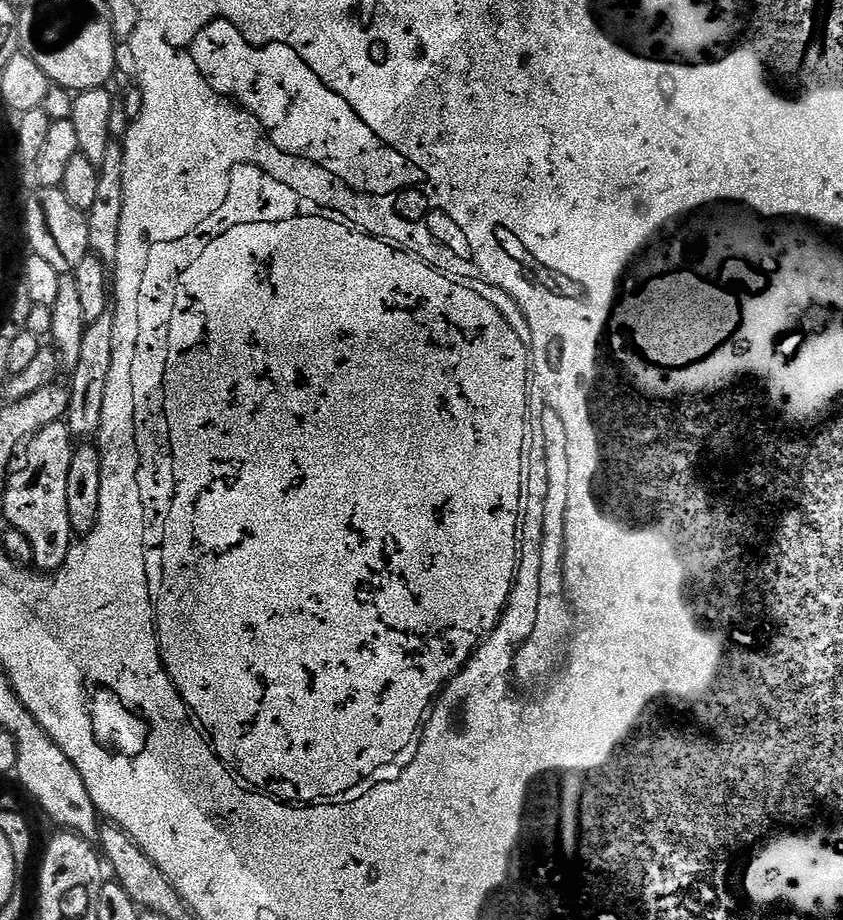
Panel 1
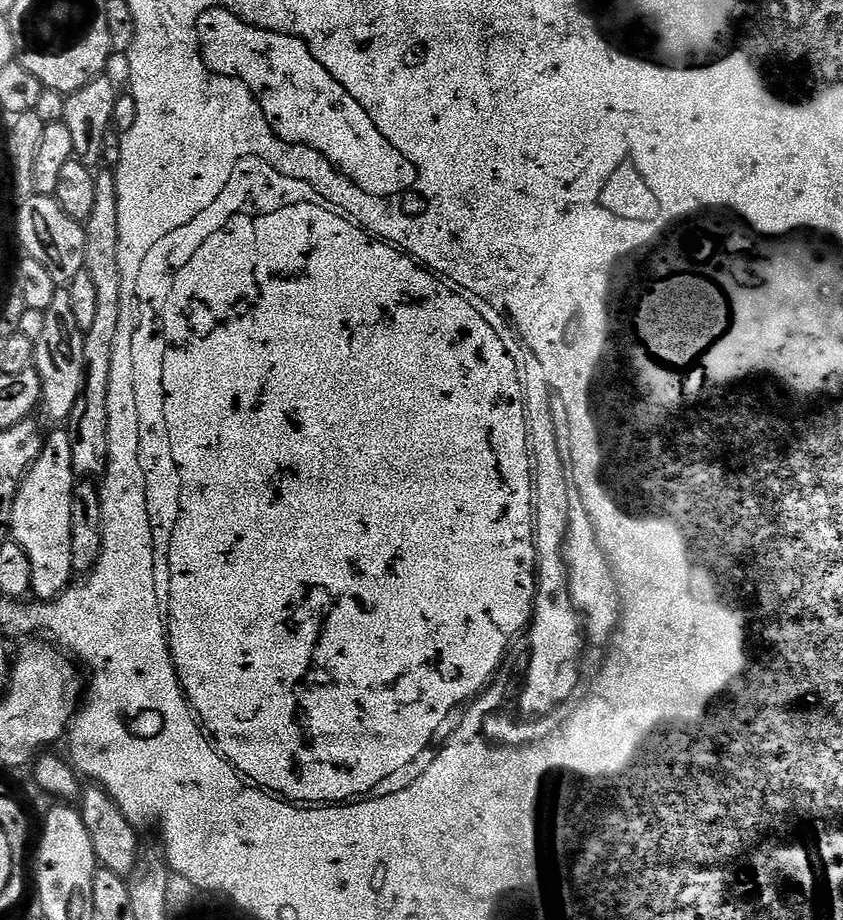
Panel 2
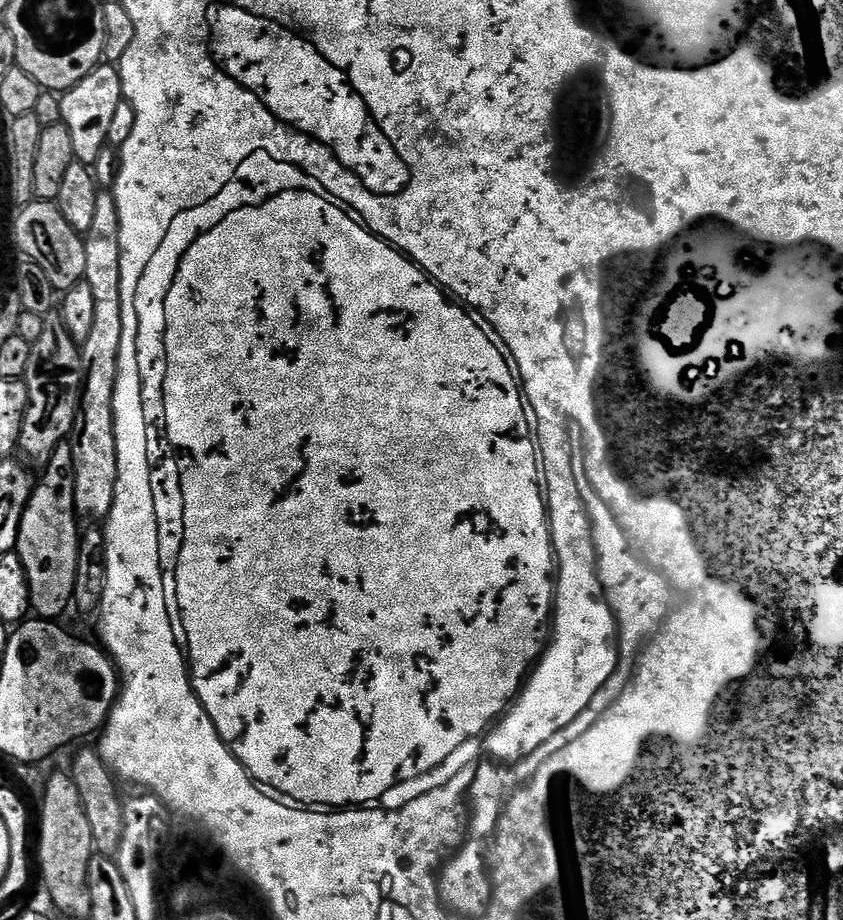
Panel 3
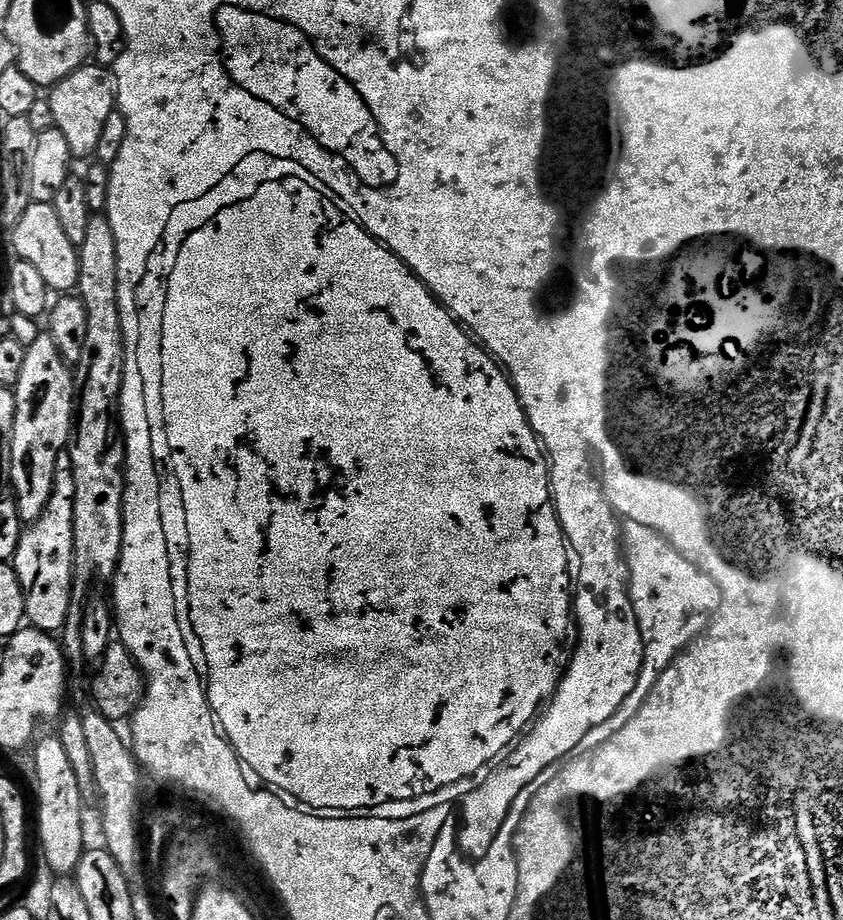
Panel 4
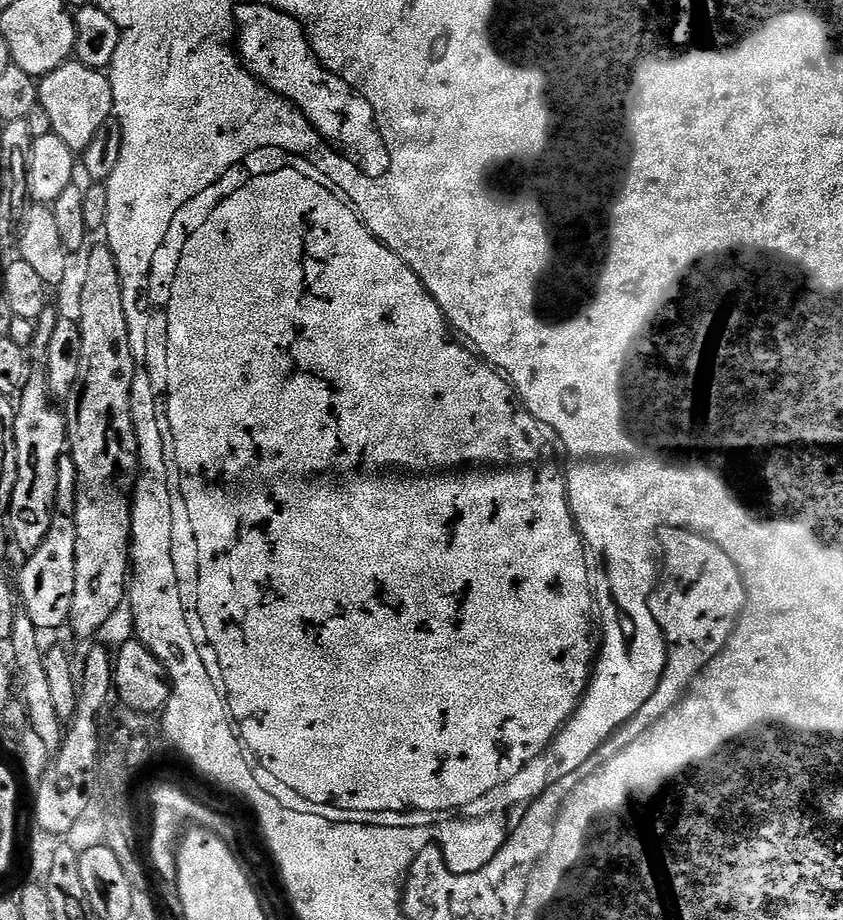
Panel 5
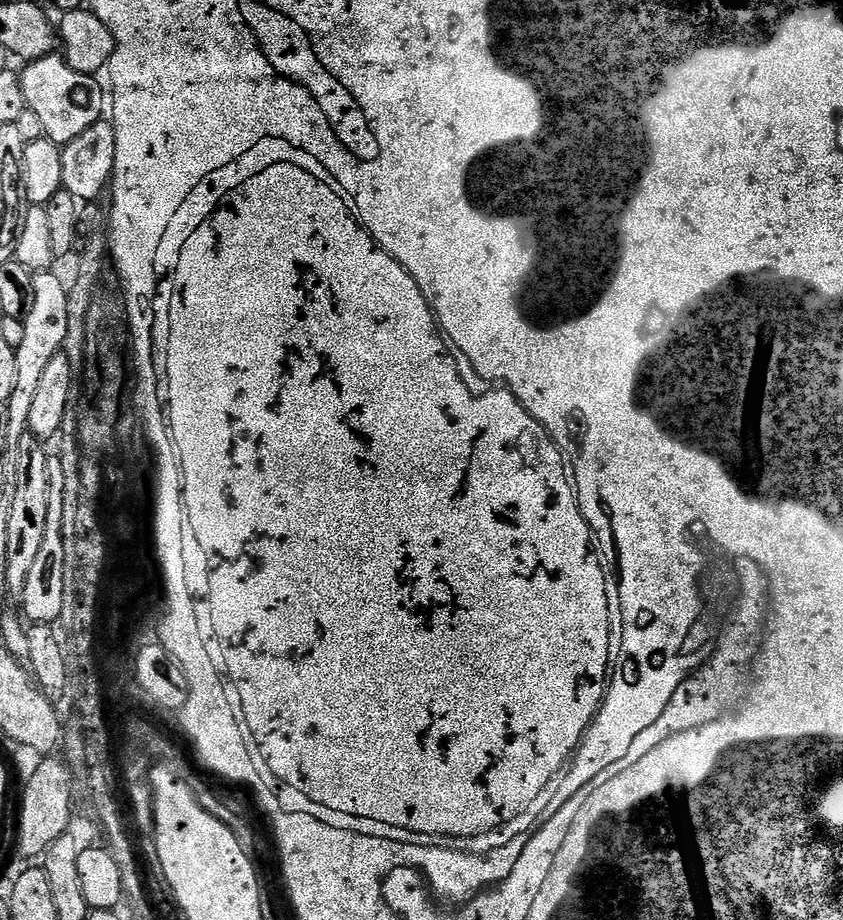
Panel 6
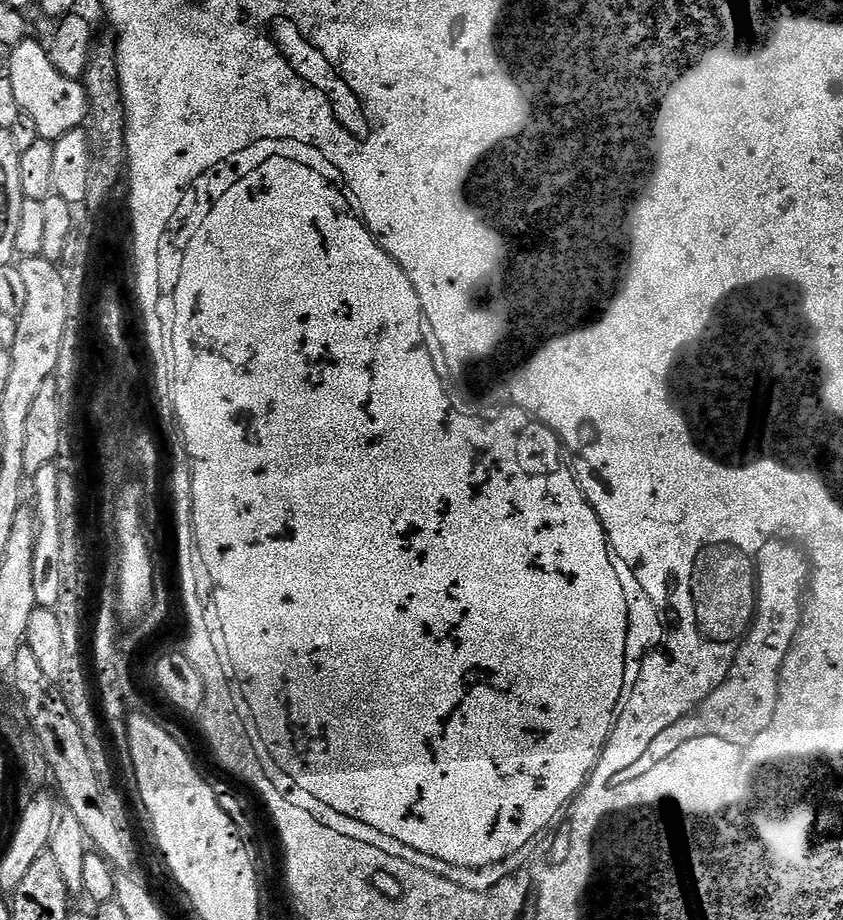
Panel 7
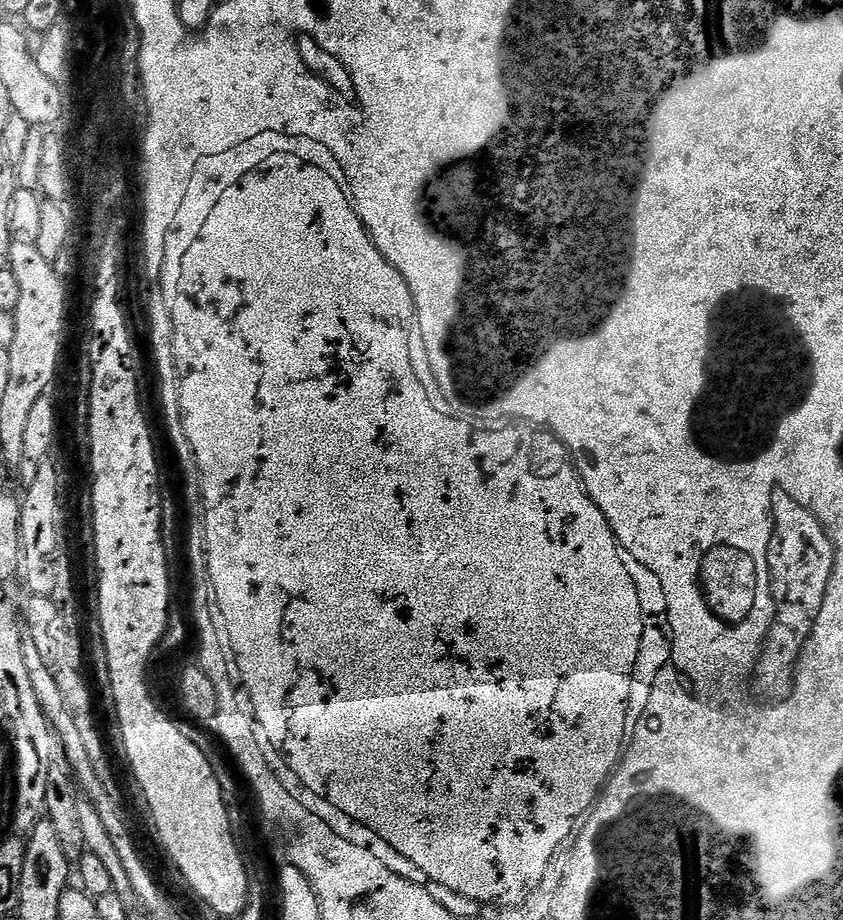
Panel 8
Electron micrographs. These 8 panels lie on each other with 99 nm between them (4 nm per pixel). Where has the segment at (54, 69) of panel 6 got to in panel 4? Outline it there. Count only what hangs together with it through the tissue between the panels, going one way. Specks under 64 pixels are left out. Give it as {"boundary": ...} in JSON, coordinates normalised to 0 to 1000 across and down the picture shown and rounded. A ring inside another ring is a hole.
{"boundary":[[[109,67],[74,85],[74,89],[65,92],[60,100],[56,108],[59,120],[64,120],[65,138],[74,141],[74,147],[78,149],[83,167],[91,175],[103,170],[113,171],[127,129],[140,117],[134,79],[127,73]]]}

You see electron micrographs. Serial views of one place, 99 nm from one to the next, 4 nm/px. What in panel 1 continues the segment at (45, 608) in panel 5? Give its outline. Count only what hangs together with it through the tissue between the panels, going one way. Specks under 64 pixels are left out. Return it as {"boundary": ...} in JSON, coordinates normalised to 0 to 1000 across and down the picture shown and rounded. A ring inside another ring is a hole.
{"boundary":[[[79,460],[60,461],[50,466],[27,484],[17,508],[9,514],[7,533],[2,537],[5,543],[5,561],[13,573],[26,576],[36,588],[38,613],[49,623],[64,624],[78,611],[78,602],[88,590],[88,579],[83,572],[83,554],[78,550],[78,528],[83,524],[83,502],[88,490],[88,475],[81,467]]]}

